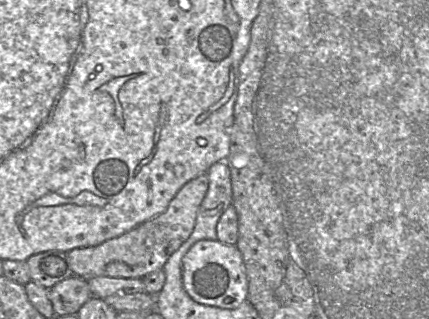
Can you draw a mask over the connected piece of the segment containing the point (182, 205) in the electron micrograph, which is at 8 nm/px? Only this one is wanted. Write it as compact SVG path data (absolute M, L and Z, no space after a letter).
M202 174L182 186L170 201L167 209L160 215L99 245L75 248L66 252L73 275L84 279L98 276L143 278L156 270L163 269L168 258L192 233L208 185L208 174Z

